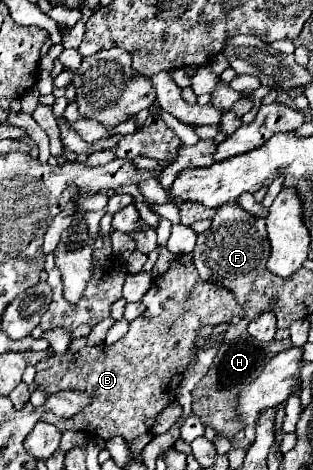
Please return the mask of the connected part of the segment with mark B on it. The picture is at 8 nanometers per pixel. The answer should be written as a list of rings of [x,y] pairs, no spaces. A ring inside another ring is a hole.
[[[192,254],[180,256],[172,262],[170,270],[164,276],[154,278],[150,290],[144,294],[142,304],[146,306],[144,314],[140,314],[136,320],[130,322],[128,334],[118,340],[112,346],[100,344],[100,346],[84,346],[80,352],[72,354],[66,352],[64,356],[52,356],[48,360],[38,362],[36,366],[36,386],[46,392],[48,396],[66,388],[82,388],[90,396],[90,406],[86,406],[80,414],[74,418],[64,420],[53,413],[45,412],[40,421],[54,424],[58,430],[65,432],[68,430],[82,431],[86,434],[96,434],[104,440],[122,436],[124,440],[134,440],[146,432],[150,432],[152,424],[156,422],[156,416],[174,400],[174,392],[180,386],[180,382],[186,376],[186,370],[190,366],[190,360],[196,354],[196,332],[202,326],[216,326],[222,322],[228,322],[232,316],[242,316],[242,308],[238,306],[234,294],[218,284],[204,282],[198,276],[198,270],[192,262]]]

